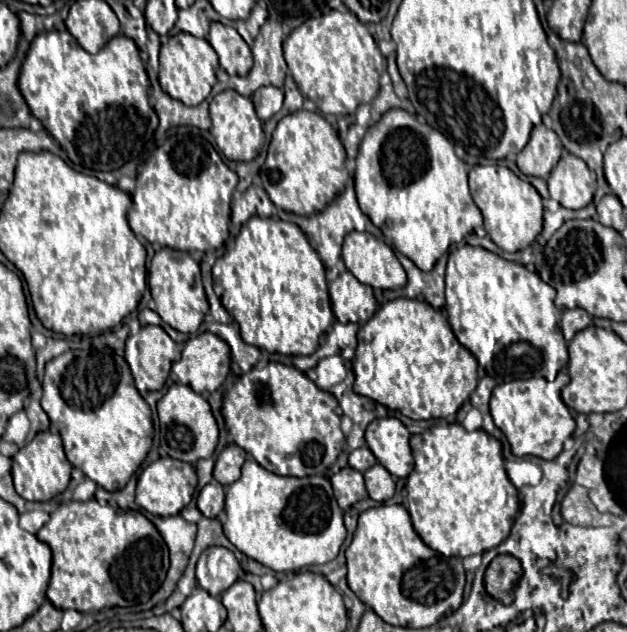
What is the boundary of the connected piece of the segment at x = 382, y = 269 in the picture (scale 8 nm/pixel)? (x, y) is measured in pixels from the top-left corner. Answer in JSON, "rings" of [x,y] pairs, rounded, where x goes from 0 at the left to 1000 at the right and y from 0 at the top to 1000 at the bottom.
{"rings":[[[558,366],[549,375],[545,410],[555,429],[596,457],[632,457],[648,451],[648,429],[628,397],[593,369]]]}

